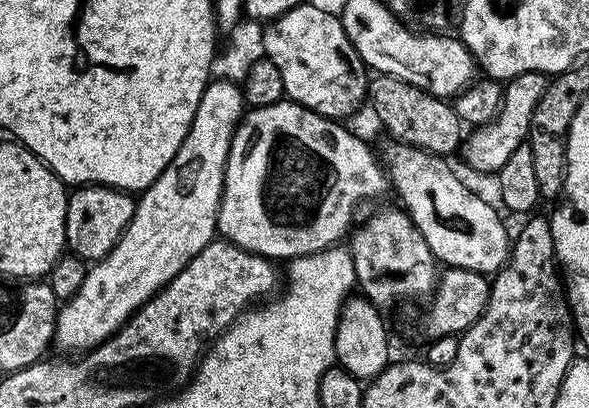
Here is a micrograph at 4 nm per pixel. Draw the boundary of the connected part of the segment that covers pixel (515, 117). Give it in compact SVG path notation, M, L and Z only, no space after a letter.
M537 71L523 73L517 79L508 80L501 97L501 113L492 122L484 127L478 127L473 135L464 140L465 163L473 171L482 171L483 174L492 176L501 171L503 165L507 165L507 157L515 153L528 140L531 129L531 117L535 113L535 107L543 97L543 93L549 87L550 80Z

